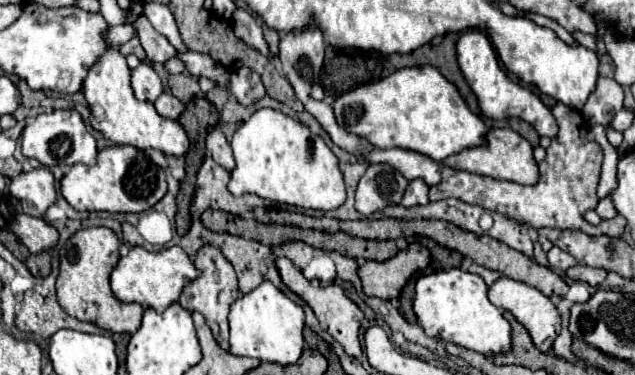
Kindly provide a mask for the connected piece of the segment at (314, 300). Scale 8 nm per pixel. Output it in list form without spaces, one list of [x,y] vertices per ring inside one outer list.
[[[280,257],[280,261],[276,261],[276,269],[280,269],[280,277],[284,281],[284,285],[296,293],[298,297],[302,297],[308,307],[314,311],[316,319],[320,321],[320,327],[324,331],[328,331],[342,347],[348,355],[352,357],[360,357],[362,355],[362,349],[360,349],[360,339],[358,339],[358,331],[360,331],[360,325],[362,325],[362,319],[364,319],[364,313],[358,309],[356,303],[352,303],[342,287],[338,285],[328,285],[328,287],[312,287],[312,283],[302,275],[302,271],[298,267],[294,267],[292,261],[288,261],[286,257]]]

